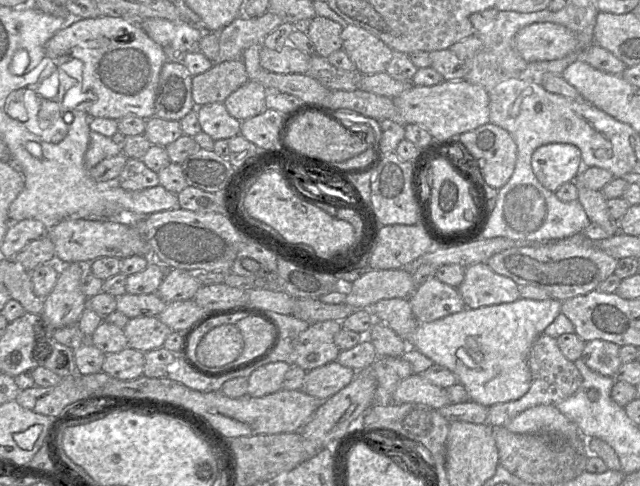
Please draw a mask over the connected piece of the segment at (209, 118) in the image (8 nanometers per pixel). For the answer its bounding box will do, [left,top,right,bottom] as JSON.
[197,102,241,140]

